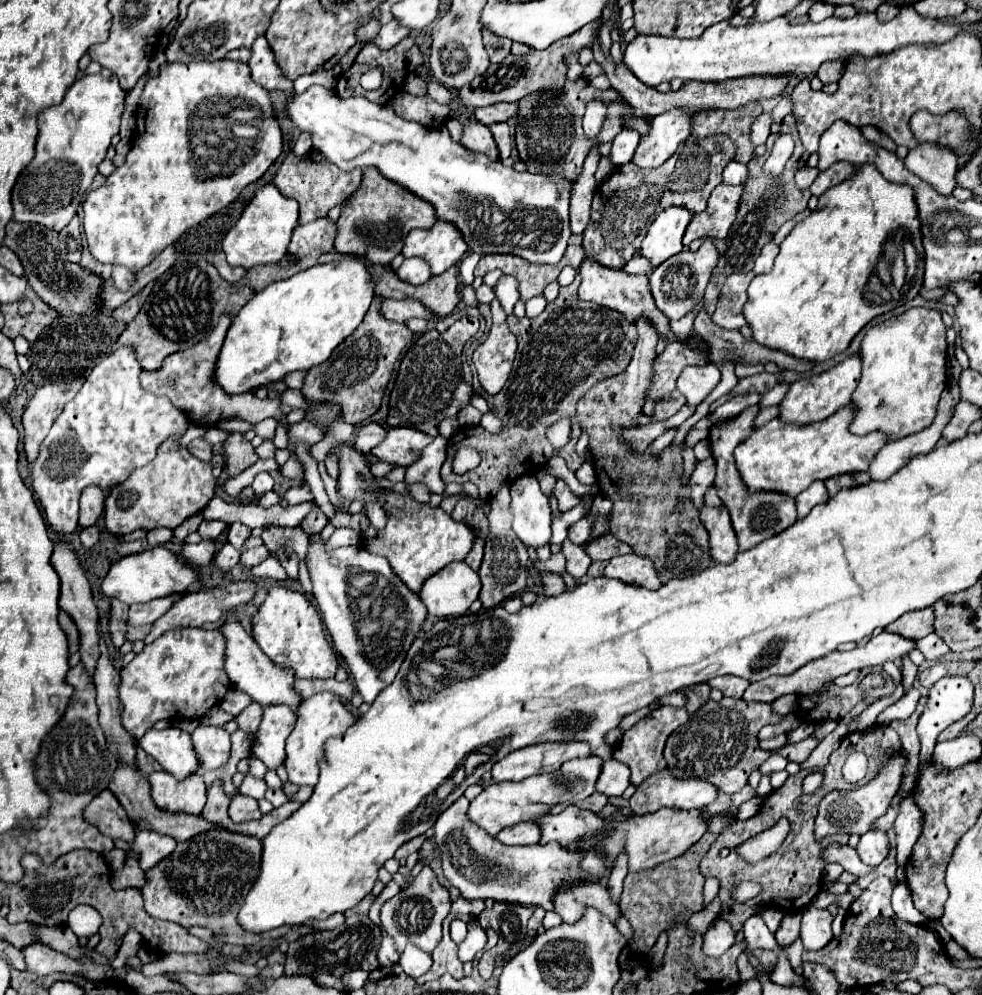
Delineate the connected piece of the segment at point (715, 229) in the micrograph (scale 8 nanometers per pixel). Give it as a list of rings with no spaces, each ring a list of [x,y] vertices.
[[[721,183],[713,189],[709,197],[709,205],[703,213],[693,215],[691,223],[685,229],[683,245],[687,247],[693,239],[711,237],[711,239],[725,239],[729,233],[731,223],[735,221],[735,213],[739,207],[743,187],[741,185],[727,185]]]

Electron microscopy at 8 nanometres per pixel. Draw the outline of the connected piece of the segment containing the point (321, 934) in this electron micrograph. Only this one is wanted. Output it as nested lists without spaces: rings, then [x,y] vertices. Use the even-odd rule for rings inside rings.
[[[377,881],[373,891],[361,899],[361,903],[357,903],[353,909],[345,911],[345,923],[333,931],[317,931],[311,935],[305,935],[303,939],[295,941],[289,945],[287,951],[287,961],[285,961],[285,975],[309,975],[309,973],[317,973],[317,971],[325,971],[325,973],[337,973],[337,977],[345,975],[351,969],[362,969],[363,971],[373,971],[379,967],[379,963],[367,963],[367,967],[361,964],[365,959],[363,957],[373,957],[377,959],[377,951],[379,951],[379,943],[381,943],[381,931],[379,927],[375,927],[369,917],[367,911],[373,903],[373,899],[383,891],[383,883]]]

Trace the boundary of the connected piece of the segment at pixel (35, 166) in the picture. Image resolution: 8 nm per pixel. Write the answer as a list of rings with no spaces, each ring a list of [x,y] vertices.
[[[101,69],[95,75],[77,79],[69,87],[61,105],[47,107],[37,115],[39,133],[35,157],[21,171],[11,191],[15,221],[39,223],[53,231],[61,231],[69,225],[77,213],[77,207],[83,203],[93,177],[97,175],[99,163],[105,159],[113,135],[119,133],[123,109],[125,91],[119,87],[117,75],[109,69]]]

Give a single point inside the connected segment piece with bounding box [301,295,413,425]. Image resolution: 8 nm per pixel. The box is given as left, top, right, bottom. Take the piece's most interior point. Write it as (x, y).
(355, 377)

